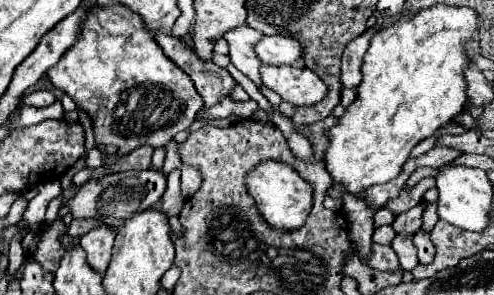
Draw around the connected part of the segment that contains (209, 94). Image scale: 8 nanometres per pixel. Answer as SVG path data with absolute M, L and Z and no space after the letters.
M156 32L154 40L160 44L164 54L192 78L198 94L204 100L204 106L210 108L218 104L226 96L226 90L232 90L236 86L236 80L230 76L226 68L220 68L210 60L202 60L196 52L192 52L178 38L172 38L163 32Z

